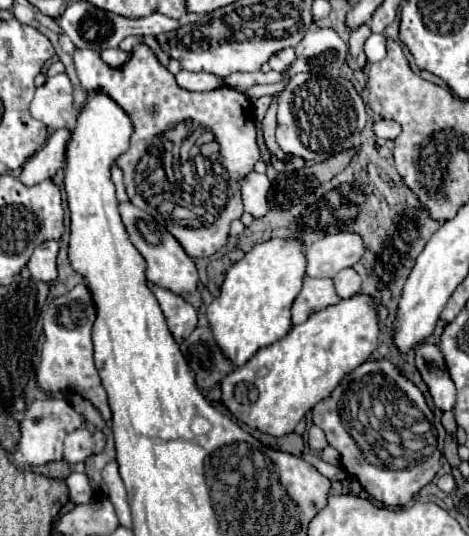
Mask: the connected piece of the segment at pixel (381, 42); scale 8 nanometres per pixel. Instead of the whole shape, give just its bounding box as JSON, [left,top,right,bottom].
[364,33,386,63]

